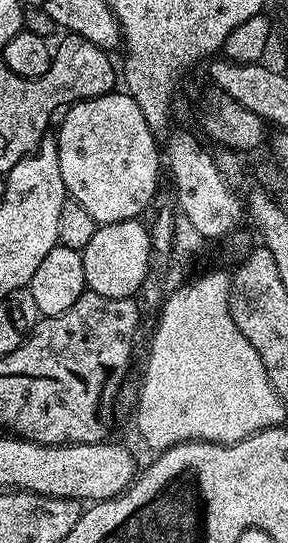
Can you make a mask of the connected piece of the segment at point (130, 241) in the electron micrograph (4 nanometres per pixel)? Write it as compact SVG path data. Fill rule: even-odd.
M130 219L96 226L93 241L85 245L81 254L85 265L86 290L110 299L130 299L149 279L147 270L151 267L153 252L148 224Z

